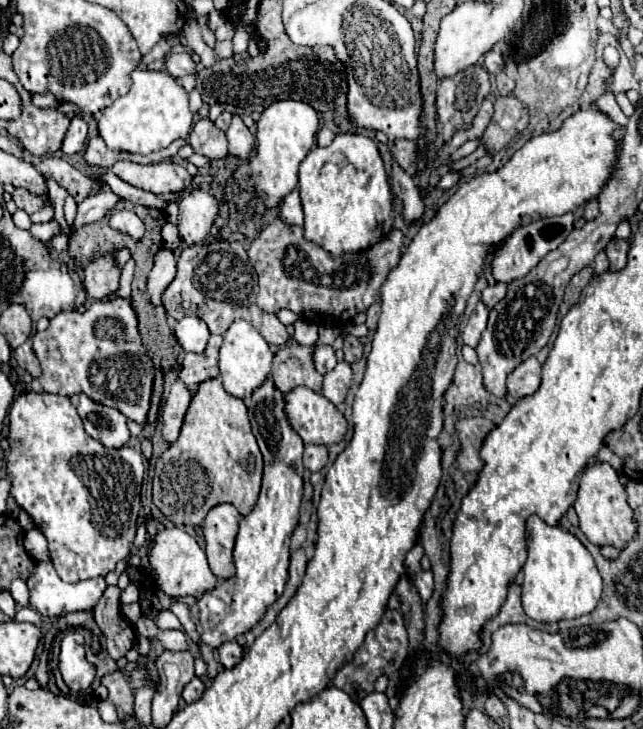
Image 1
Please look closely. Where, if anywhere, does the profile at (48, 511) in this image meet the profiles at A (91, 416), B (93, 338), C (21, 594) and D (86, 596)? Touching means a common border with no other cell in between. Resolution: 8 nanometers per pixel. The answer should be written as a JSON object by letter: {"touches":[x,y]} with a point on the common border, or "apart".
{"A":{"touches":[88,433]},"B":{"touches":[48,393]},"C":"apart","D":{"touches":[71,582]}}

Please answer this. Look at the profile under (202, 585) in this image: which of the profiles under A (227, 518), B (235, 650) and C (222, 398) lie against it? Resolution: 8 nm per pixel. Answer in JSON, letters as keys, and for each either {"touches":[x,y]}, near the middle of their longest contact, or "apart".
{"A":{"touches":[208,565]},"B":"apart","C":{"touches":[182,527]}}

